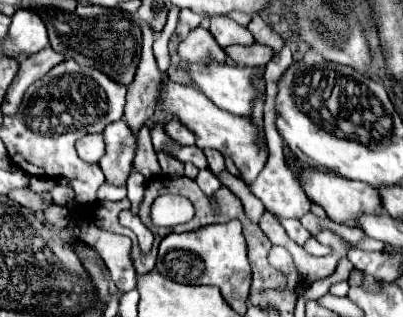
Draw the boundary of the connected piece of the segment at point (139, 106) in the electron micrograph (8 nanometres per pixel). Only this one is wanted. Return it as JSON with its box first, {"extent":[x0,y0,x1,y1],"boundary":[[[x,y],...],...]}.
{"extent":[125,23,163,131],"boundary":[[[141,23],[141,31],[143,31],[143,55],[135,81],[127,91],[127,105],[125,105],[125,121],[133,131],[139,131],[139,127],[143,127],[155,115],[157,89],[161,89],[163,81],[163,71],[159,71],[151,49],[155,33],[145,23]]]}

